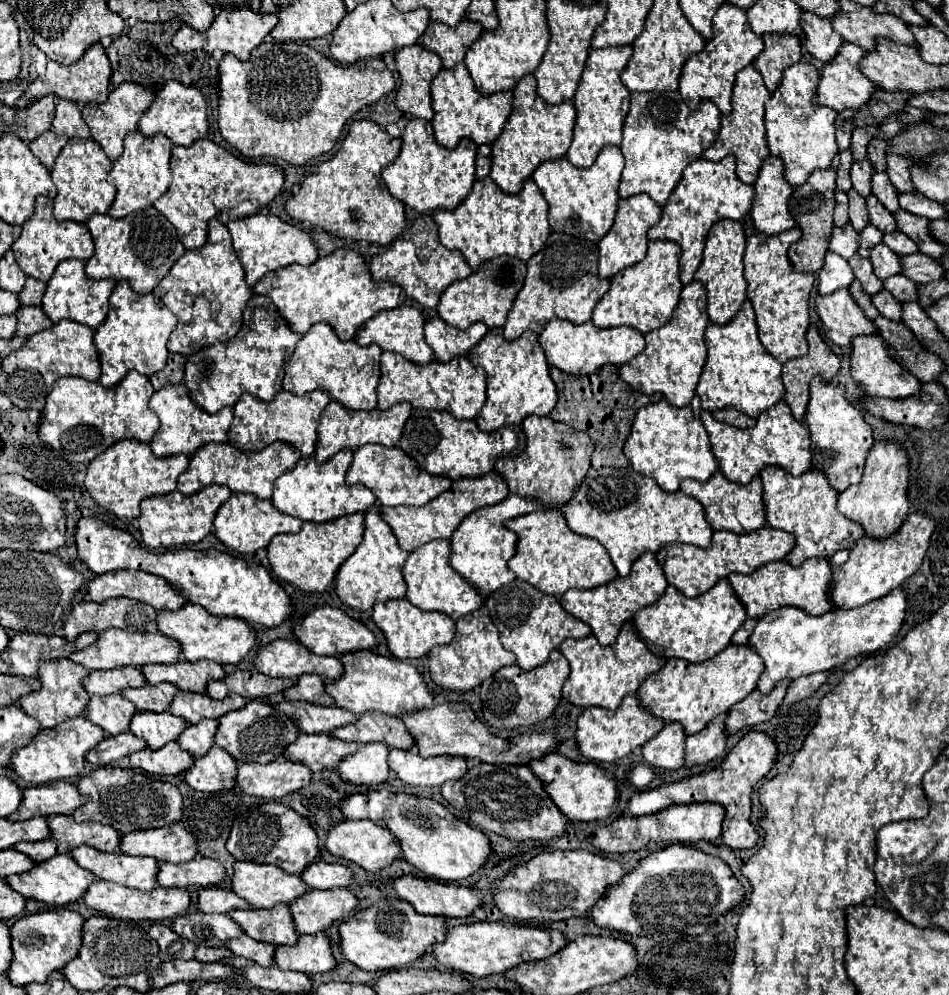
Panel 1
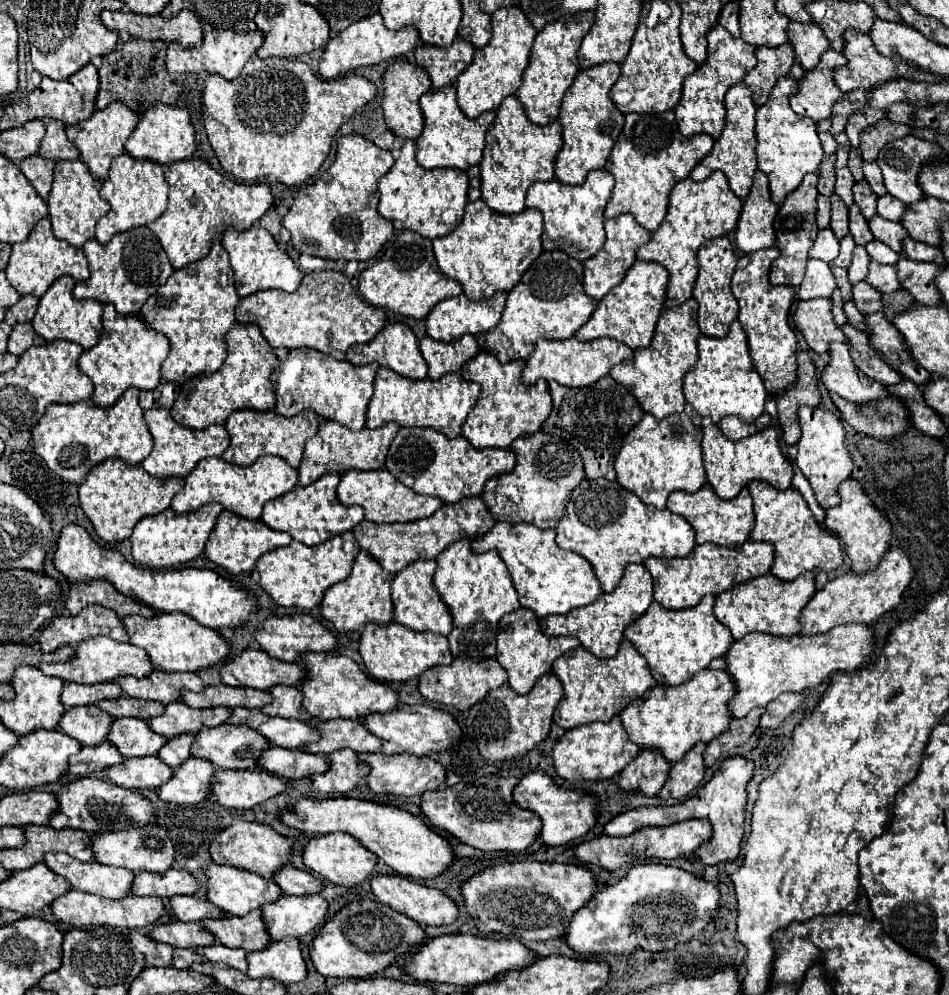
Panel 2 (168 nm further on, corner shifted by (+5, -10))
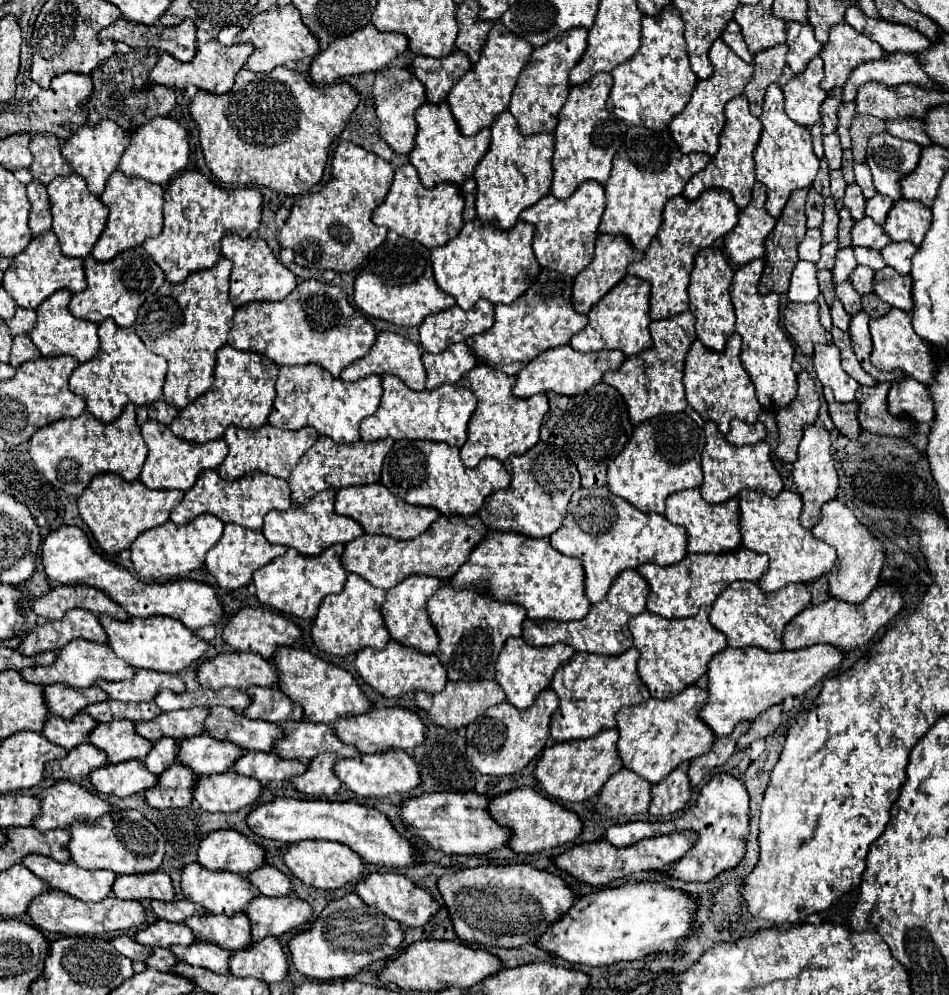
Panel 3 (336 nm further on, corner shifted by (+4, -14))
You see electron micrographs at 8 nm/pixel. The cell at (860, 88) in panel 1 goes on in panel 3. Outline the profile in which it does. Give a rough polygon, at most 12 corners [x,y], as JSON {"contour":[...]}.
{"contour":[[823,60],[783,86],[785,112],[809,128],[821,120],[827,92]]}

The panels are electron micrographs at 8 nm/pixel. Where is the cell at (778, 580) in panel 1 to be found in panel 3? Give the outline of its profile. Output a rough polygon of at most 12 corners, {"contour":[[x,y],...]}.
{"contour":[[731,582],[711,624],[731,648],[783,650],[785,626],[811,602],[805,584],[765,594]]}

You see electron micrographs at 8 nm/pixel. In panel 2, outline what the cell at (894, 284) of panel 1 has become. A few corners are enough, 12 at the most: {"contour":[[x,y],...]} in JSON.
{"contour":[[852,284],[852,300],[862,314],[880,310],[880,292]]}

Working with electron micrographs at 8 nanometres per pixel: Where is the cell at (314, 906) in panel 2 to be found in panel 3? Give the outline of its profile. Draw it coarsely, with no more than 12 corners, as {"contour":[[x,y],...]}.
{"contour":[[295,894],[257,896],[245,912],[255,942],[311,922],[313,906]]}

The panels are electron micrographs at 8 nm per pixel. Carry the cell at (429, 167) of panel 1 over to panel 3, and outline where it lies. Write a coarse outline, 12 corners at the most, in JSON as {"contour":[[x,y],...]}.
{"contour":[[395,170],[373,224],[427,248],[463,228],[457,184]]}

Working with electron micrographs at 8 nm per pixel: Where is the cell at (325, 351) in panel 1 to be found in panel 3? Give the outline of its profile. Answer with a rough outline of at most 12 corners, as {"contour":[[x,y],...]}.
{"contour":[[283,366],[269,424],[359,440],[381,376],[345,382]]}

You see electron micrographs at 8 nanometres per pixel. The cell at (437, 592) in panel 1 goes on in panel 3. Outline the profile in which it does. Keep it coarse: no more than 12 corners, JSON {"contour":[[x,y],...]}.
{"contour":[[411,574],[387,590],[381,608],[393,640],[427,654],[439,634],[425,600],[435,576]]}

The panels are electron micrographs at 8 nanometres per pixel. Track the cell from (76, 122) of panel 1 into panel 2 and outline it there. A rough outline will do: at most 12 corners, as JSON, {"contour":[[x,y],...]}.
{"contour":[[46,120],[40,158],[78,160],[76,146],[66,138],[66,126]]}

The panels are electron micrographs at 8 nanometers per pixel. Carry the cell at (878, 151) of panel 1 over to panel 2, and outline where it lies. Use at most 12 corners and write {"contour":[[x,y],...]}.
{"contour":[[850,150],[848,170],[854,180],[864,178],[860,150]]}

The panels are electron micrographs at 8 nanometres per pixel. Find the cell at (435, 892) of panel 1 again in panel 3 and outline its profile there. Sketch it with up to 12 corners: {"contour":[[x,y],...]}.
{"contour":[[389,870],[355,892],[405,926],[425,926],[441,910],[427,890]]}

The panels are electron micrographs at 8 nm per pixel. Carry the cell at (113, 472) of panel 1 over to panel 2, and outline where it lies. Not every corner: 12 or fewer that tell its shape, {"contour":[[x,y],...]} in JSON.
{"contour":[[106,460],[80,486],[100,540],[130,538],[170,508],[182,478]]}

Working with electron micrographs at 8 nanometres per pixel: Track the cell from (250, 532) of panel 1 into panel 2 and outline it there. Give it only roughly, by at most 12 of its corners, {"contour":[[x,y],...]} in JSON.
{"contour":[[224,510],[206,556],[230,574],[290,544],[286,532]]}

